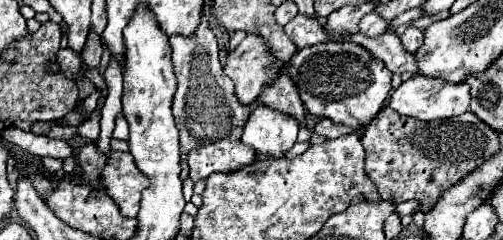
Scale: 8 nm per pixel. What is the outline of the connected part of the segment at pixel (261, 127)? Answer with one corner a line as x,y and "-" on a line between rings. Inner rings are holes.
256,107
244,125
242,143
252,147
258,155
268,157
284,157
286,151
296,143
298,125
290,121
290,117
282,117
282,113
274,113
274,109

